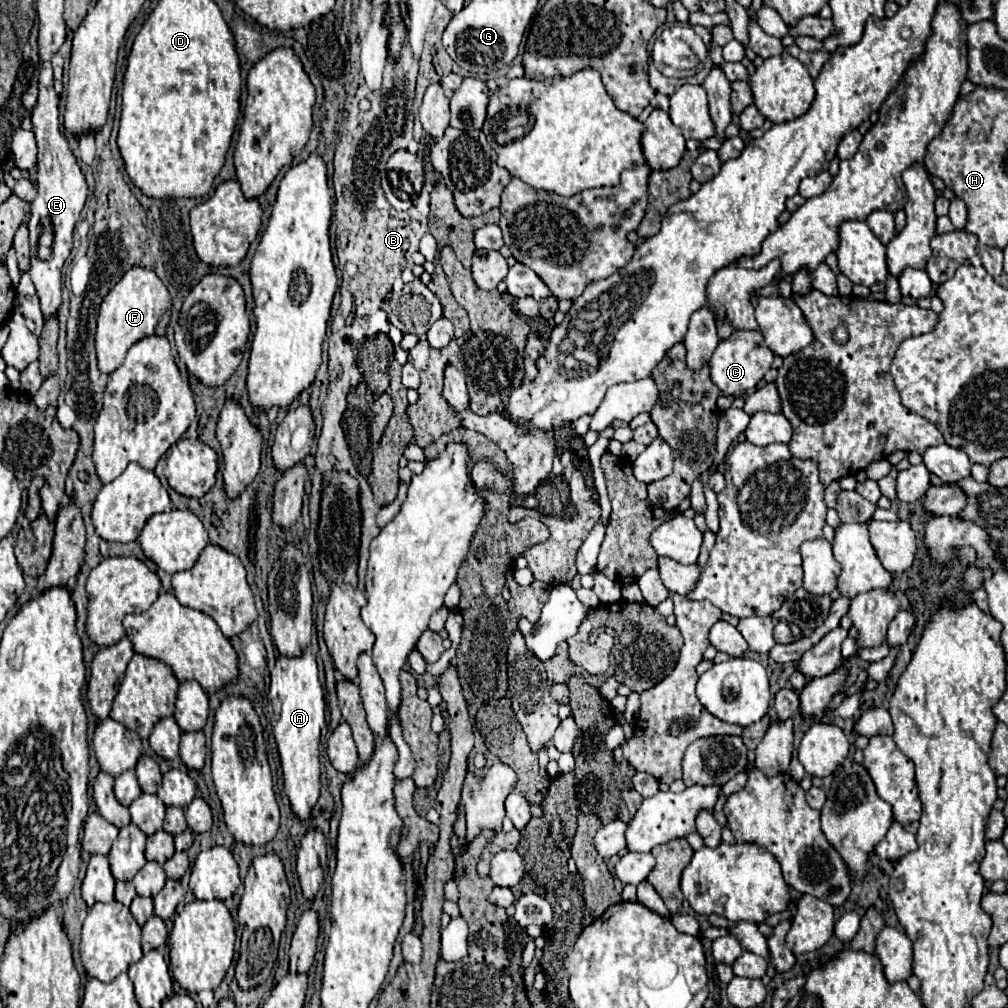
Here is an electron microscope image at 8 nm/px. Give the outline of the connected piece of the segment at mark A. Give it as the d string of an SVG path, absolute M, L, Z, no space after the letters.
M310 648L300 658L278 656L270 671L271 682L268 698L272 704L272 732L279 752L284 790L290 800L292 812L298 820L308 820L320 796L320 730L324 726L324 690L318 678L316 658Z

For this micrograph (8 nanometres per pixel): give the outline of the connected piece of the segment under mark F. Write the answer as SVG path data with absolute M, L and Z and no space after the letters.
M134 266L122 280L108 292L98 312L98 332L96 332L96 350L98 350L98 368L104 374L112 374L124 362L126 352L132 344L146 336L164 336L170 322L172 298L162 280L148 268Z

